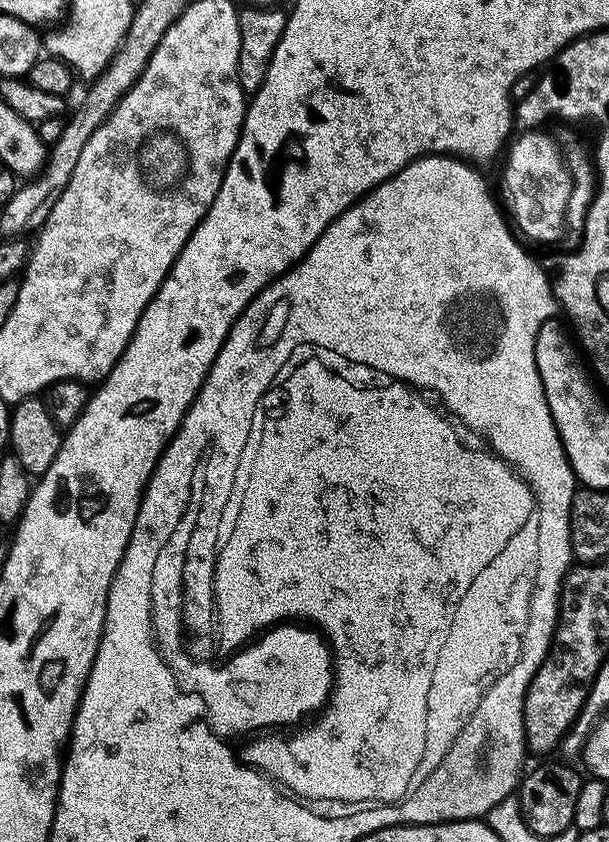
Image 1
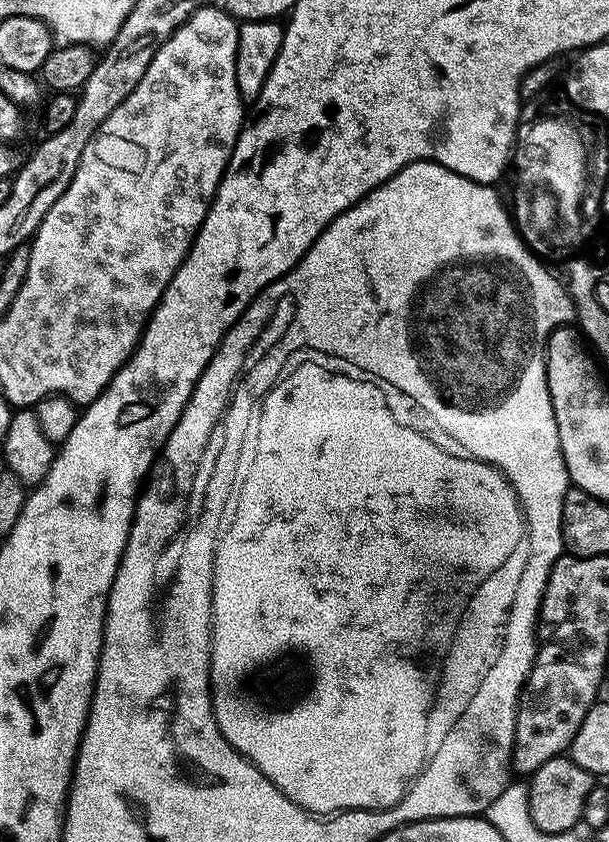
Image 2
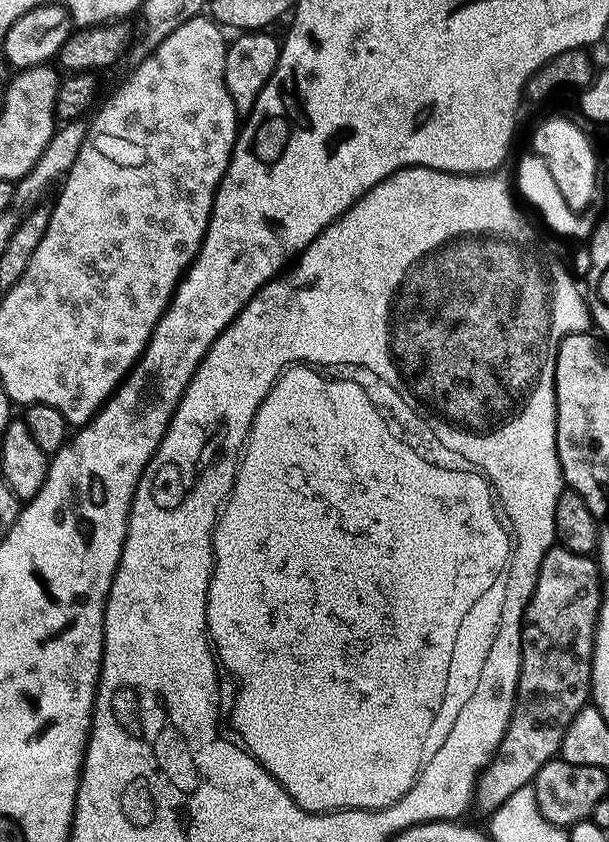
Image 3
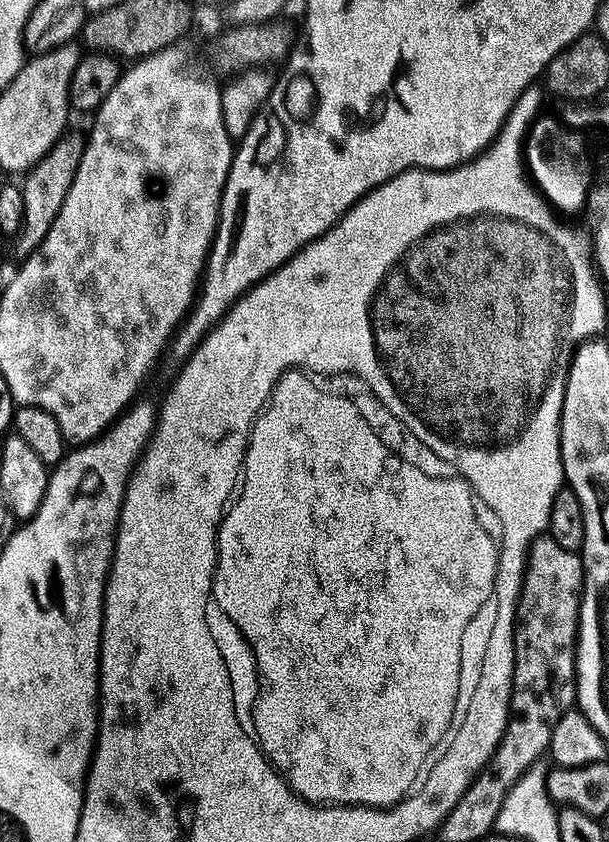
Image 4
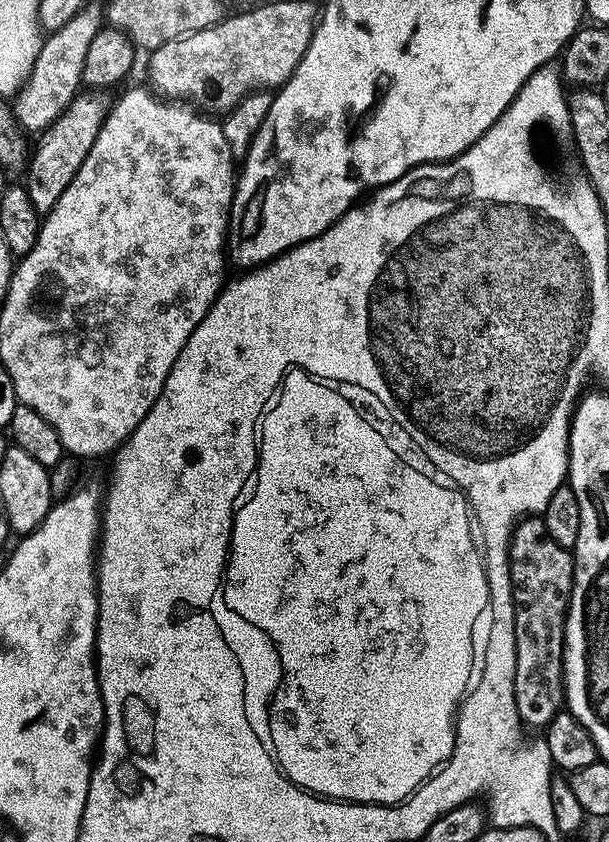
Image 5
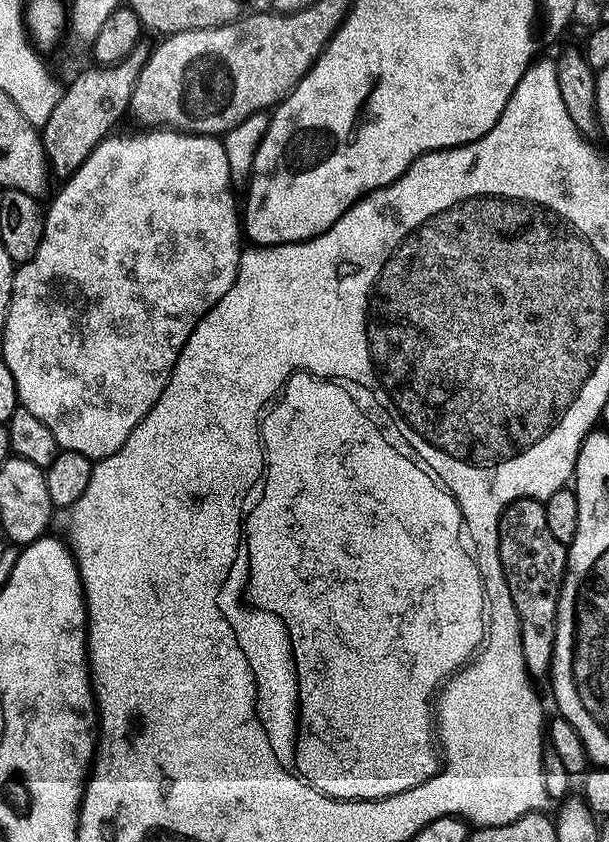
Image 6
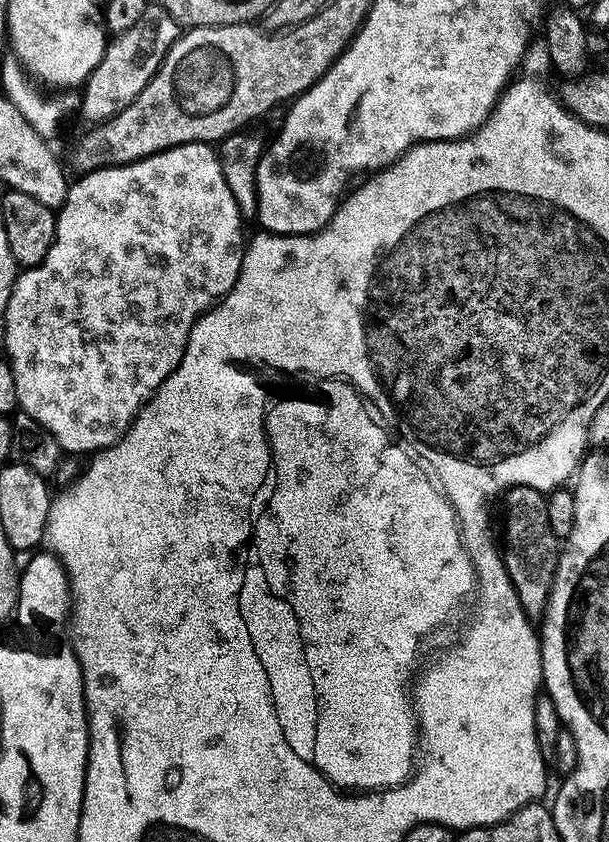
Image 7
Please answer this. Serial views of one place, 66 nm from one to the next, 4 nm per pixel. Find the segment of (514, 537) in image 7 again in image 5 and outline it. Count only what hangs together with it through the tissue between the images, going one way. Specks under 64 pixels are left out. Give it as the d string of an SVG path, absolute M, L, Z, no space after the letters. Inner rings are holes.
M528 518L517 527L512 553L512 600L516 604L515 706L525 725L547 729L565 707L564 635L576 573L571 551L554 542L543 519Z

